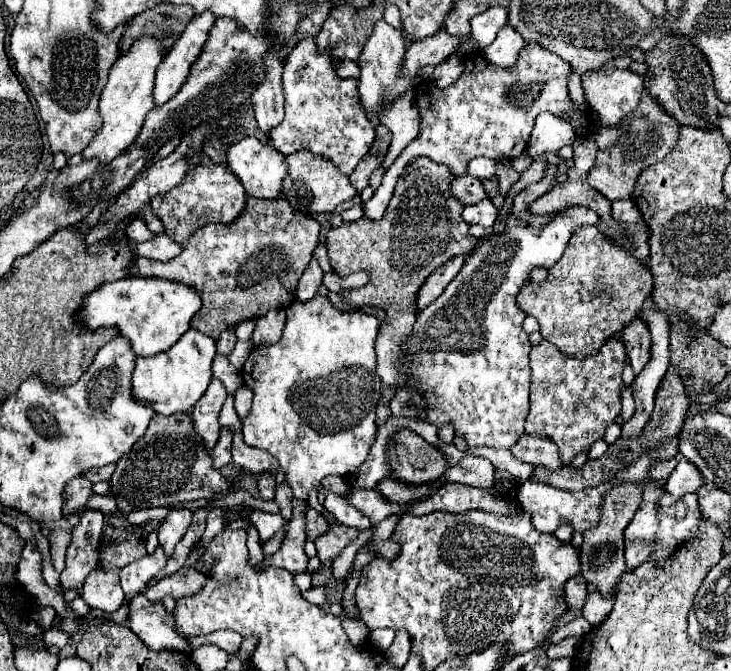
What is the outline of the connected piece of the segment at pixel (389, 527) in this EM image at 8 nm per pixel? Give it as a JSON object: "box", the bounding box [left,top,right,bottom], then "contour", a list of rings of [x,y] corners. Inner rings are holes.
{"box":[373,510,407,540],"contour":[[[407,510],[399,512],[399,514],[393,514],[393,516],[387,516],[385,520],[381,520],[381,524],[375,528],[373,540],[385,540],[385,538],[389,538],[389,536],[395,532],[395,526],[397,526],[397,522],[401,520],[401,516],[403,516],[405,512],[407,512]]]}

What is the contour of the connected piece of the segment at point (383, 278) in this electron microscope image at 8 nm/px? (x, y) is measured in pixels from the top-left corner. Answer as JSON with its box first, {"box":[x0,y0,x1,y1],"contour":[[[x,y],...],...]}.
{"box":[327,158,477,386],"contour":[[[419,158],[405,170],[405,178],[397,182],[397,190],[391,198],[391,204],[387,212],[383,214],[381,220],[371,220],[371,218],[359,218],[355,222],[343,222],[339,228],[331,228],[327,234],[327,256],[333,266],[333,272],[339,276],[349,276],[359,270],[371,272],[371,282],[363,288],[343,292],[343,298],[351,306],[377,306],[387,312],[387,320],[381,322],[381,330],[377,334],[377,374],[381,376],[385,386],[403,386],[407,382],[407,362],[403,360],[403,350],[401,344],[411,336],[413,324],[415,324],[415,308],[413,302],[417,300],[417,290],[425,282],[425,278],[451,260],[453,256],[459,254],[469,254],[473,246],[477,244],[477,238],[469,234],[469,224],[461,218],[463,204],[453,198],[449,186],[451,186],[453,174],[445,170],[445,166],[429,160],[429,158]]]}

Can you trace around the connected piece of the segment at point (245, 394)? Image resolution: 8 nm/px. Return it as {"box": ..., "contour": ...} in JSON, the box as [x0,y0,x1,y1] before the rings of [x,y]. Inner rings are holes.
{"box":[235,386,253,418],"contour":[[[241,386],[237,392],[235,392],[235,410],[237,410],[237,416],[239,418],[245,418],[251,410],[251,400],[253,400],[253,392],[247,388],[247,386]]]}

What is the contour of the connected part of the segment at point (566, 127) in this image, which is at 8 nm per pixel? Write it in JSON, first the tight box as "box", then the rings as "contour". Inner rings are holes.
{"box":[525,112,575,158],"contour":[[[541,112],[535,118],[535,126],[525,150],[531,158],[537,158],[543,152],[557,152],[559,148],[569,146],[573,142],[575,142],[575,132],[569,122],[549,112]]]}

